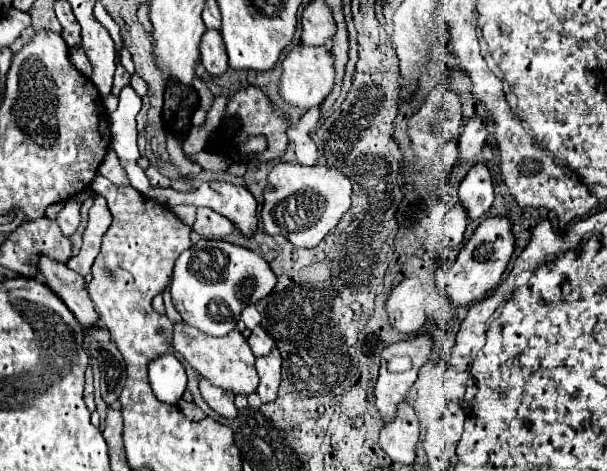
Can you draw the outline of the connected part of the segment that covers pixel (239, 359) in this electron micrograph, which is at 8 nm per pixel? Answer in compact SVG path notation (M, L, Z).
M175 322L171 348L179 352L203 378L211 380L215 386L221 386L235 394L253 394L257 390L259 376L255 370L255 356L239 330L233 330L221 338L213 338L189 326L187 322Z

